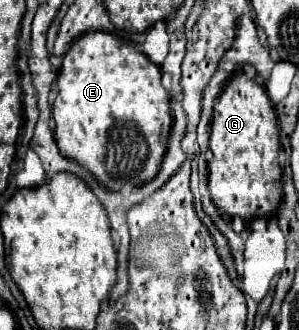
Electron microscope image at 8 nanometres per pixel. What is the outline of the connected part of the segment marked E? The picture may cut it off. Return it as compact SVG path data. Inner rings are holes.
M89 31L77 37L63 55L55 81L55 139L65 157L87 167L105 187L119 191L125 185L141 185L159 171L171 131L169 93L161 85L161 69L145 53L109 31Z

